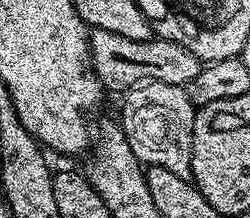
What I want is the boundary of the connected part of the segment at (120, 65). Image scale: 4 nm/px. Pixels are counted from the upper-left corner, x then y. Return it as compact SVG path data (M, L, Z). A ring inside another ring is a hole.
M94 29L90 32L89 38L93 74L103 82L103 86L108 92L126 93L141 83L164 83L186 88L187 83L193 81L193 77L197 77L201 66L201 61L197 57L193 57L193 53L189 53L189 49L168 39L152 37L145 41L132 41L130 37L121 37L121 33L109 33L109 29Z

